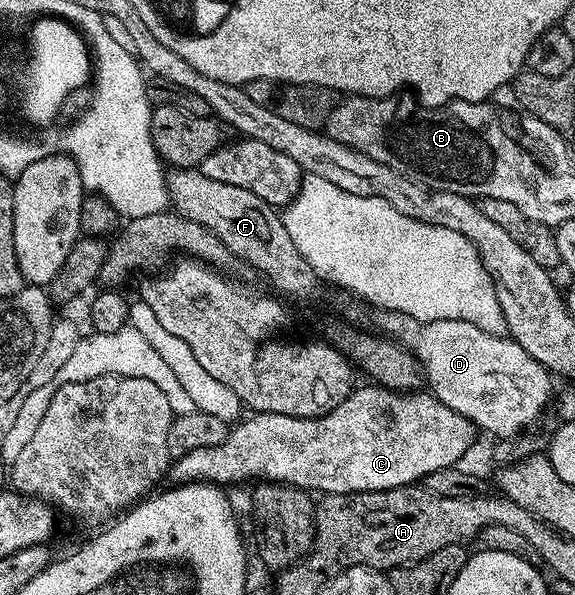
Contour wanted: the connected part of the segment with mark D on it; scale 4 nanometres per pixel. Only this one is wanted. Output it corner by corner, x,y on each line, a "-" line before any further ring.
377,309
375,314
375,329
385,339
391,339
415,355
430,393
442,400
442,404
446,404
448,408
454,408
459,414
471,419
483,433
491,434
497,439
514,438
527,431
527,426
534,425
539,420
540,413
547,408
548,397
552,394
553,375
514,339
504,334
491,334
478,328
478,324
470,324
466,320
419,322
397,310

